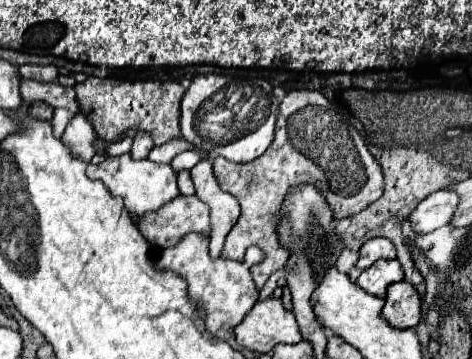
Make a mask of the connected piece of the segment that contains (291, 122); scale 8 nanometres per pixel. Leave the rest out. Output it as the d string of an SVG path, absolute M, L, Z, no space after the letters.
M306 89L288 91L286 97L280 101L274 141L260 157L248 163L232 163L218 155L214 159L214 177L226 193L238 199L242 207L240 219L226 237L222 259L244 263L246 249L250 245L260 247L264 251L264 259L258 265L250 267L256 289L262 289L268 277L274 271L282 269L290 257L290 253L280 247L274 227L282 199L292 185L316 185L330 203L334 219L360 213L384 193L382 167L368 151L356 127L320 91Z

